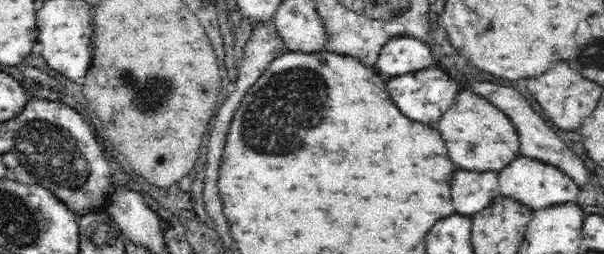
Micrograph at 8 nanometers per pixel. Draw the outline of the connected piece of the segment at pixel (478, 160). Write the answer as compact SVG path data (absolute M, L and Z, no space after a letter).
M470 89L462 91L456 97L456 103L450 107L450 111L444 113L444 117L438 121L438 131L446 141L450 159L468 171L500 171L520 151L518 135L512 121L500 109L496 109L492 103Z

